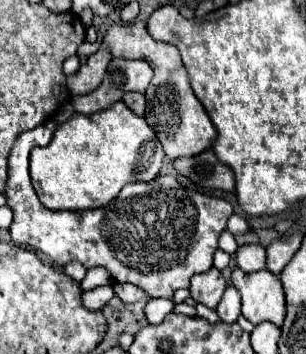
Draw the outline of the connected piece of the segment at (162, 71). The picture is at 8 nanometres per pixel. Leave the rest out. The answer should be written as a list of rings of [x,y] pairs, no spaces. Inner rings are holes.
[[[134,21],[128,25],[114,25],[106,31],[104,43],[110,47],[114,57],[124,59],[144,59],[154,69],[154,77],[150,81],[150,87],[146,89],[146,123],[156,133],[158,141],[164,147],[164,153],[170,161],[178,157],[190,157],[200,155],[202,151],[210,149],[216,139],[216,127],[210,121],[208,113],[204,111],[202,103],[196,99],[184,63],[180,59],[180,51],[162,41],[154,41],[146,29],[144,21]]]

